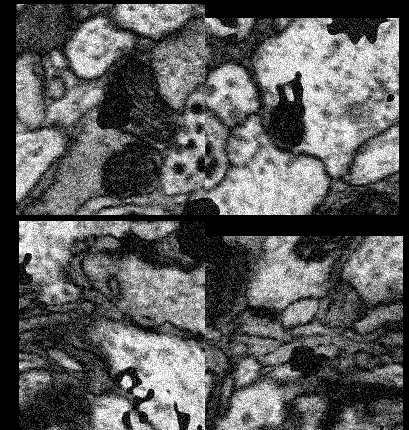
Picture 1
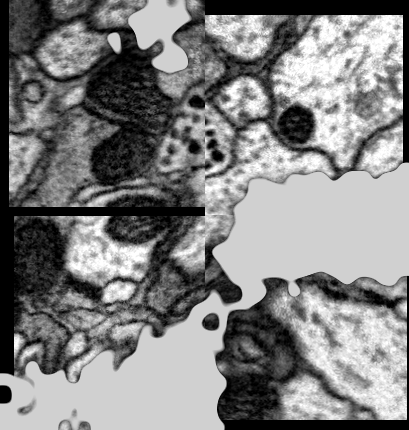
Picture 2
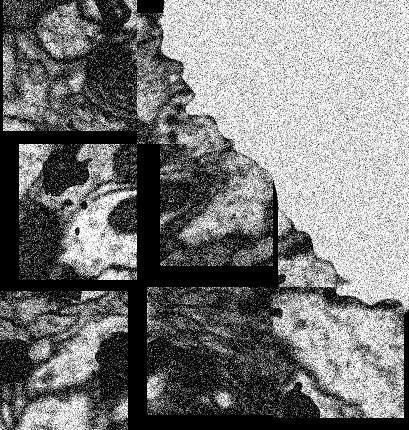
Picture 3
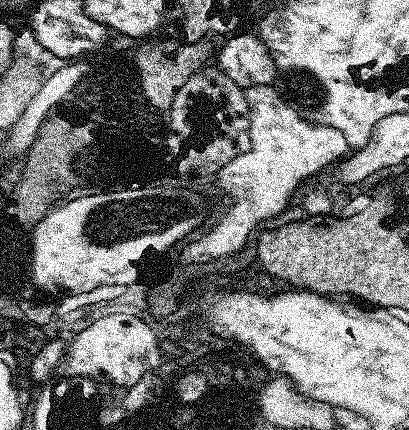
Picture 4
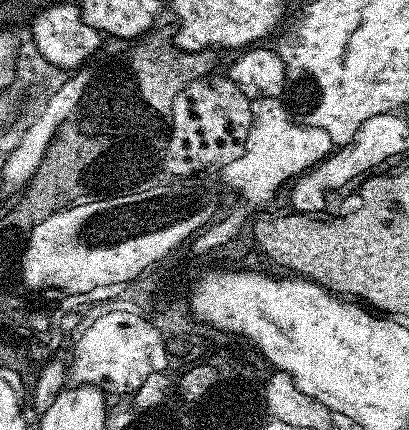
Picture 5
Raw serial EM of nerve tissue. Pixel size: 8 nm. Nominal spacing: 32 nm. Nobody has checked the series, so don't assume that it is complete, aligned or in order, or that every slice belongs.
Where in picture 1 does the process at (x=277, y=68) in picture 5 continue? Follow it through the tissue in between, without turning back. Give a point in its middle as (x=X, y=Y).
(x=231, y=91)

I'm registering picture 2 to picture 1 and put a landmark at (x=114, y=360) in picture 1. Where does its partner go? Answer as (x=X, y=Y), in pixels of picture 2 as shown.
(x=305, y=337)

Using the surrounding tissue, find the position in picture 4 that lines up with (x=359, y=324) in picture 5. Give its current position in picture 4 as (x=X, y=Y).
(x=353, y=318)

